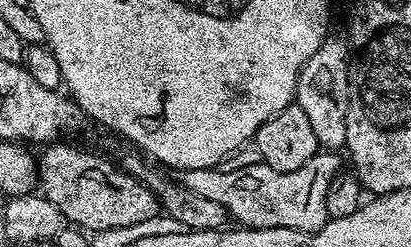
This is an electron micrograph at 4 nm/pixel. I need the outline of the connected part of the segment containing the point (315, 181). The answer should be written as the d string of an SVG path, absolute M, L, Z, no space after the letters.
M323 149L301 169L293 169L293 173L281 173L269 164L260 162L248 167L236 166L233 171L224 169L189 169L188 171L171 171L170 179L180 183L185 189L205 197L209 201L217 201L227 211L236 224L253 229L277 229L288 227L298 231L319 231L325 222L323 202L329 189L329 181L339 174L341 164L334 150Z

